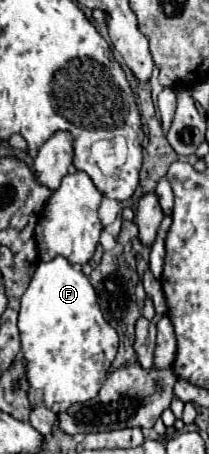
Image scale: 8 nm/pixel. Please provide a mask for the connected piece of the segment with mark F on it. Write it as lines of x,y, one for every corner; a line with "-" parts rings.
54,257
52,261
38,265
28,289
22,295
18,331
22,357
26,361
26,379
30,383
28,401
32,407
48,407
54,413
62,413
68,407
86,403
98,395
118,351
118,333
110,327
110,323
106,323
88,277
82,271
76,271
64,257

